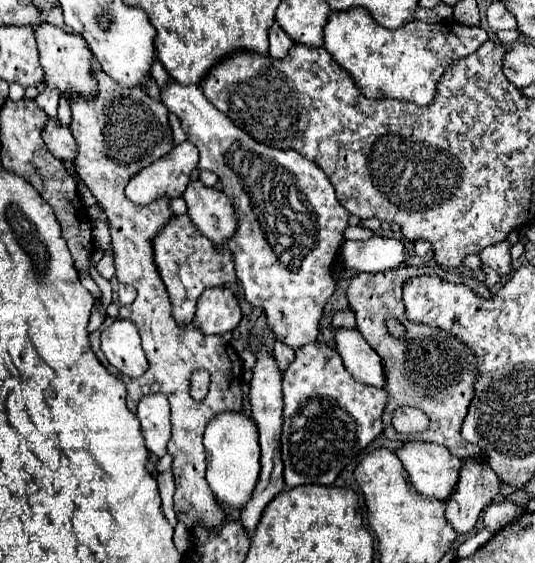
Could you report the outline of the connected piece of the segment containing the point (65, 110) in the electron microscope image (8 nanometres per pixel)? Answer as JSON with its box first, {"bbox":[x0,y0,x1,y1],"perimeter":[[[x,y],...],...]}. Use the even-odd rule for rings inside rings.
{"bbox":[58,97,71,127],"perimeter":[[[66,97],[60,98],[58,105],[58,118],[63,123],[63,125],[67,125],[70,127],[71,124],[71,110],[70,104]]]}

